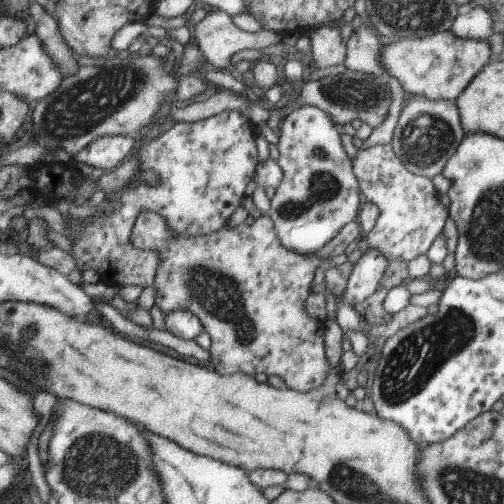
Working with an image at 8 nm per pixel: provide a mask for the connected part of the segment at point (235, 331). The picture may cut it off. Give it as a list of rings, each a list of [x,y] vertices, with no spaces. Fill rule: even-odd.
[[[154,212],[141,214],[134,222],[130,242],[139,249],[157,250],[161,264],[154,278],[154,306],[165,314],[175,309],[192,312],[201,323],[201,328],[210,338],[208,351],[210,361],[219,374],[243,373],[277,375],[288,389],[306,393],[318,389],[324,382],[329,363],[323,350],[323,324],[313,320],[301,306],[309,294],[313,280],[313,266],[325,266],[326,262],[313,256],[299,256],[285,250],[279,244],[277,231],[268,217],[258,217],[251,224],[223,227],[206,235],[179,235],[166,226],[161,215]]]

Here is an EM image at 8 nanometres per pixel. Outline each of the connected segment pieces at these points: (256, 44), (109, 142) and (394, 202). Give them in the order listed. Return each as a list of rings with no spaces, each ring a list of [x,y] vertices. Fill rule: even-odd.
[[[223,11],[208,13],[198,23],[191,25],[191,37],[197,41],[204,60],[212,69],[230,72],[231,56],[253,48],[260,50],[272,40],[270,33],[261,29],[256,33],[242,31]]]
[[[127,135],[102,136],[75,154],[73,162],[85,162],[93,168],[102,168],[109,172],[109,168],[117,166],[123,158],[127,158],[137,141],[131,140]]]
[[[389,143],[357,149],[353,158],[354,174],[360,182],[363,198],[378,208],[376,223],[367,233],[368,246],[376,248],[389,262],[409,262],[426,254],[447,216],[429,178],[413,176],[393,154]]]

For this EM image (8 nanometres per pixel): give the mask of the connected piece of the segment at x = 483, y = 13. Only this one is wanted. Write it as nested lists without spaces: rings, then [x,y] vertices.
[[[485,5],[475,7],[466,14],[458,14],[450,31],[459,38],[485,41],[493,33],[493,20]]]

